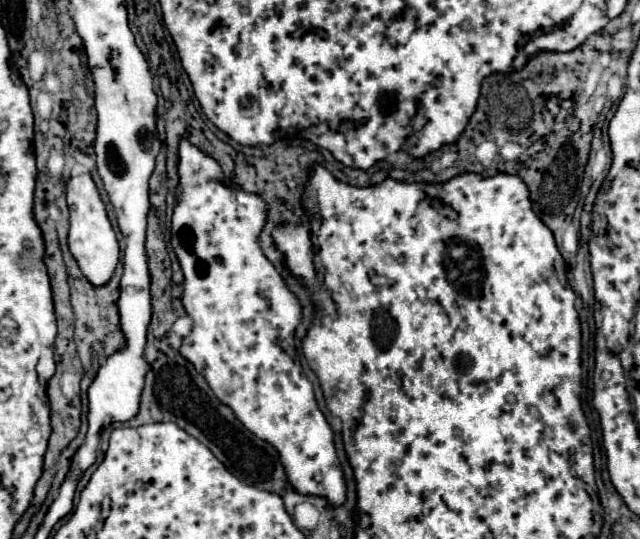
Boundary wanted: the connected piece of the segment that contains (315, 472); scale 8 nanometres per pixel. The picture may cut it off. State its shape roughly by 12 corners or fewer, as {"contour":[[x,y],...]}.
{"contour":[[179,140],[179,352],[295,492],[343,506],[267,200]]}

